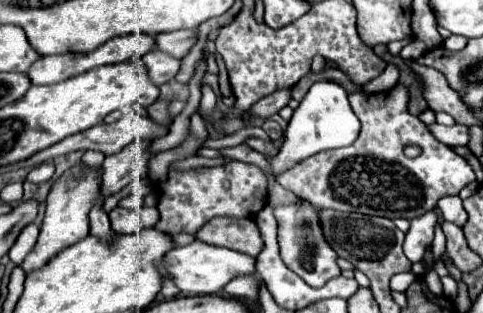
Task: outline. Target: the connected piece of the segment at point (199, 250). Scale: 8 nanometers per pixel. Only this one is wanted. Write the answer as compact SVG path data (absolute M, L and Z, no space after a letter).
M193 241L191 245L185 247L175 247L163 257L163 267L173 275L175 285L179 287L181 293L185 295L211 295L219 293L223 285L227 285L231 279L239 275L255 275L255 257L243 255L239 251L231 251L225 247L209 245L203 241Z

